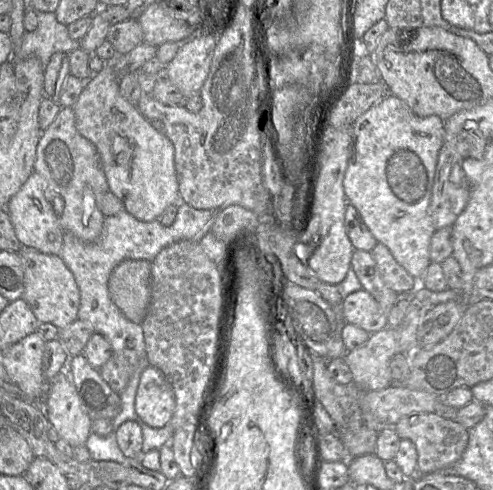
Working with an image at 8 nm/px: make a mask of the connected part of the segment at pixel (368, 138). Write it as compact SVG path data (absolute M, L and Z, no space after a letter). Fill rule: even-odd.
M388 95L382 101L371 107L364 114L359 116L351 126L352 144L351 153L348 160L347 169L344 176L344 192L348 203L352 204L361 215L364 223L369 228L375 239L384 244L394 259L415 279L420 280L425 274L430 260L430 242L436 227L429 214L429 205L432 195L432 188L434 184L435 171L438 161L439 151L443 145L444 140L444 120L436 115L427 117L419 117L415 115L410 107L396 96Z

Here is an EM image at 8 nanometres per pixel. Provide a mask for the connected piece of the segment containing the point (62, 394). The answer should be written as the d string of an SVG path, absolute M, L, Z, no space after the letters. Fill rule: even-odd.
M57 375L49 384L43 409L50 426L73 448L85 445L92 433L92 420L83 410L76 388L68 375Z

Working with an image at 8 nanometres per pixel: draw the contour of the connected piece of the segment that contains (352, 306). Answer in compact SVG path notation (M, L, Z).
M364 289L345 296L341 306L335 308L339 310L345 322L356 325L370 334L387 327L387 313Z

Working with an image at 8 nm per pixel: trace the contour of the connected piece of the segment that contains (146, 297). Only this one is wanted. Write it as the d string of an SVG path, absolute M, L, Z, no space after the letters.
M121 261L110 274L108 289L122 313L132 322L141 324L151 299L151 262Z

